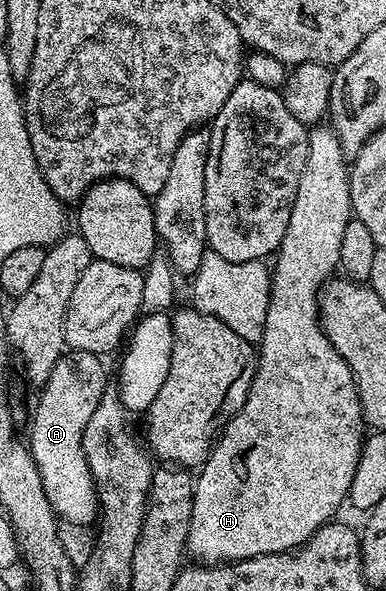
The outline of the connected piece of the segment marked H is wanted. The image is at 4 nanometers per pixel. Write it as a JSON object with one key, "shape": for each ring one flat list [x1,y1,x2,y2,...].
{"shape":[[315,126,309,132,309,154,307,165,301,174,301,182,297,186,297,194,293,202,293,210,289,214,289,226,285,226,285,238,281,238,279,251,274,253,273,267,271,268,271,297,269,298,269,310,266,314,266,324,263,327,263,337,257,345,257,363,255,377,251,383,249,394,245,398,245,406,232,418,223,429,220,437,215,442,207,460,198,469,194,477,195,493,191,503,191,526,187,535,187,552,195,555,196,561,208,564,226,564,237,560,248,560,254,556,264,556,274,552,290,552,303,547,318,528,332,519,331,516,348,499,351,491,351,483,355,477,355,471,359,465,359,456,363,452,365,439,365,421,363,419,363,407,359,401,359,391,355,385,353,374,337,354,333,342,329,340,322,322,319,321,319,298,324,284,332,279,333,273,339,268,339,255,341,254,341,238,345,235,345,226,353,219,351,211,351,177,349,175,349,160,343,155,343,147,337,138,335,129,330,126]]}

